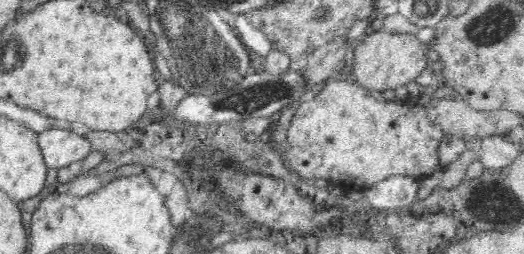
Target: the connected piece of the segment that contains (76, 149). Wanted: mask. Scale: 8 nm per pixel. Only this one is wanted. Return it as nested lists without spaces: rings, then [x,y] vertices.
[[[59,129],[44,130],[38,134],[38,140],[47,167],[58,170],[85,159],[91,151],[91,141],[82,136],[82,129],[75,135],[65,135]]]

